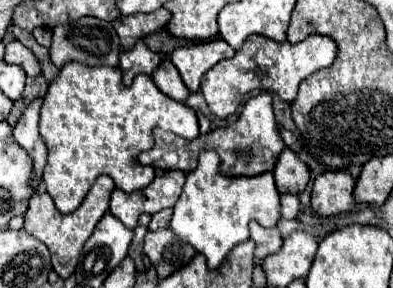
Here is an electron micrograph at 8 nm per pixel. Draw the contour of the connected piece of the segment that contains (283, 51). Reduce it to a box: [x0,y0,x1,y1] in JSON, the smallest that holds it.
[200,34,336,118]

